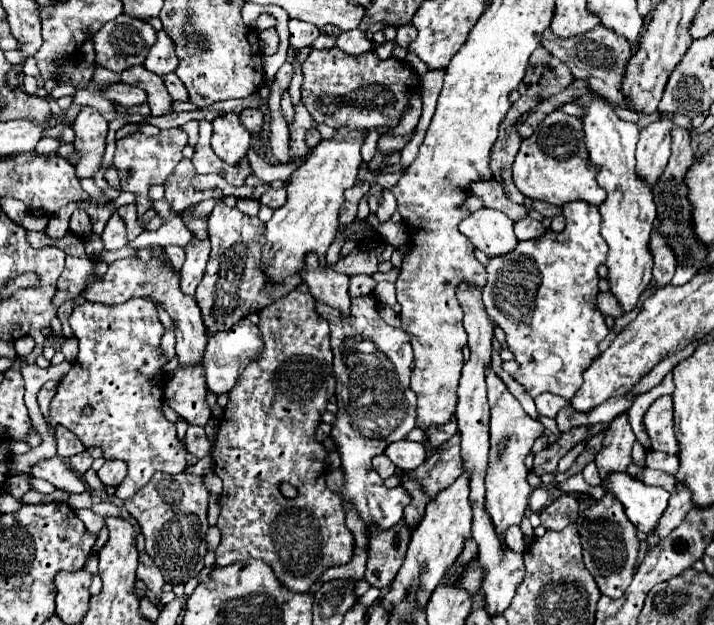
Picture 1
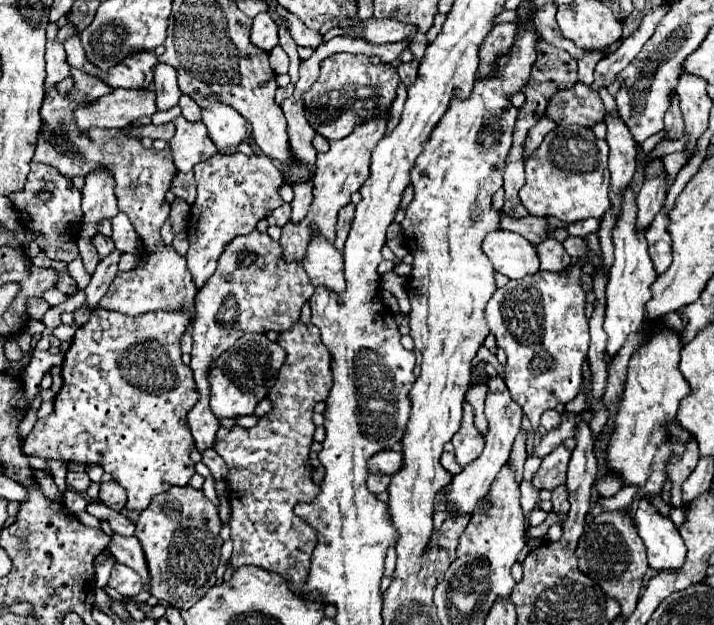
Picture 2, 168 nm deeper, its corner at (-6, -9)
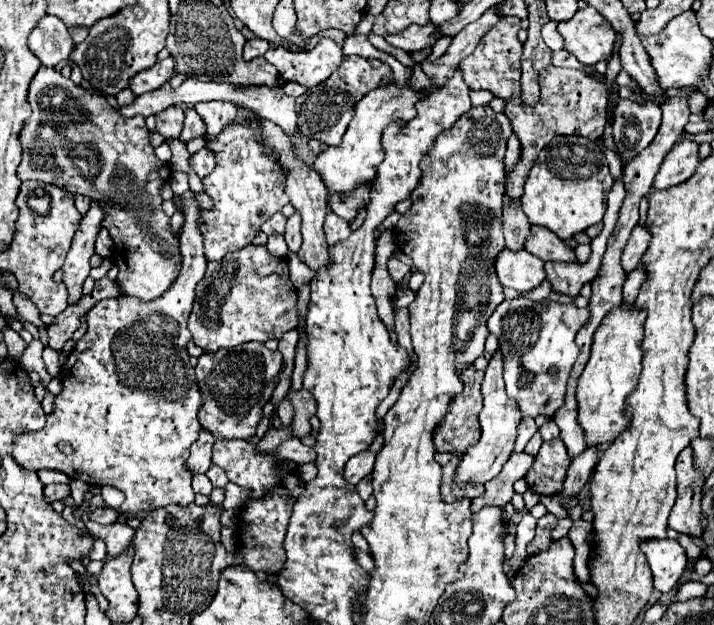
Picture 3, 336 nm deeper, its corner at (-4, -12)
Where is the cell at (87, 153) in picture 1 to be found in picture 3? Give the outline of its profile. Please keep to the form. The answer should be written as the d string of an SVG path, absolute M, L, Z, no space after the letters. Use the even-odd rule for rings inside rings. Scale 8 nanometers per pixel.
M97 202L91 204L91 210L87 212L87 216L81 220L81 226L79 226L79 232L75 234L75 240L73 240L73 246L65 258L65 264L63 264L63 284L67 286L67 292L69 292L69 304L77 304L83 296L81 288L83 288L83 282L85 278L89 276L89 258L95 254L95 236L101 228L101 222L103 222L103 216L105 212L101 210L101 206Z

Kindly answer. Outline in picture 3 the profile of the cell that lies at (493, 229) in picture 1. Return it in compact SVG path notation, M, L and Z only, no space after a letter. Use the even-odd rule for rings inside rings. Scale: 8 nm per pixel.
M503 250L495 262L495 270L503 286L529 292L545 280L543 264L545 264L543 260L529 254L527 250L523 252Z

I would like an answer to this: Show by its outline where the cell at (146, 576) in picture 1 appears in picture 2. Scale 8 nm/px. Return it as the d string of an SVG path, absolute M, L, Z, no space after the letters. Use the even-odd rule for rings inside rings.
M113 535L111 543L107 547L111 551L111 555L115 557L117 563L123 563L131 569L135 569L143 581L145 587L149 587L149 573L147 573L147 559L143 559L143 549L139 545L139 541L135 537L121 537L121 535Z

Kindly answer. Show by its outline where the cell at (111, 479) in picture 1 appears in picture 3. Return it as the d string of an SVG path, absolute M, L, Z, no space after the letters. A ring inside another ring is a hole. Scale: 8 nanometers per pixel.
M97 508L91 512L91 520L99 524L113 524L117 520L117 512L111 508Z

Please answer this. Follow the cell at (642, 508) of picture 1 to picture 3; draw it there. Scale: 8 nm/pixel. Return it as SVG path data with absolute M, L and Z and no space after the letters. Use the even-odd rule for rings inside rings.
M647 540L641 544L643 554L647 556L647 564L653 574L655 590L659 592L671 592L687 566L687 556L685 550L679 542L675 540Z

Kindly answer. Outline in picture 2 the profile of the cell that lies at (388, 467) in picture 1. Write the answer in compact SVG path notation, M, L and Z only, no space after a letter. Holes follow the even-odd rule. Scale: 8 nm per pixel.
M371 475L367 479L367 487L373 491L373 493L383 493L387 491L387 483L391 483L391 477L389 475Z

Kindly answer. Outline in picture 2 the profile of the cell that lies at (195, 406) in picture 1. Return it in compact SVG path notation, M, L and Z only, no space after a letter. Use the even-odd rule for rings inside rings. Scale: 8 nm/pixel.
M254 229L247 235L239 235L233 241L229 241L229 245L225 247L225 253L221 253L221 257L219 257L219 265L217 265L213 277L209 277L209 281L195 295L197 315L195 315L193 333L191 333L193 335L193 351L191 351L189 367L193 369L193 381L197 385L199 401L187 413L187 423L189 423L189 429L193 433L193 439L195 439L199 451L213 445L215 433L219 429L219 419L215 417L215 413L211 413L211 407L209 407L209 385L211 385L209 371L211 371L211 365L215 363L215 359L225 349L233 347L233 343L245 333L267 333L271 329L281 333L283 329L289 329L299 319L301 307L313 295L313 291L315 291L315 287L309 283L309 277L307 277L301 261L293 261L293 263L283 261L279 243L273 241L267 233L259 233L257 229Z

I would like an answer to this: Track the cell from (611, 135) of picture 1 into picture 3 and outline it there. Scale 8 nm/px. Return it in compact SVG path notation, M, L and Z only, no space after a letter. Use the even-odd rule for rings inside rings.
M613 308L595 332L591 358L577 382L577 422L585 432L585 444L611 444L625 428L629 428L627 398L641 374L641 332L647 312L631 308Z

